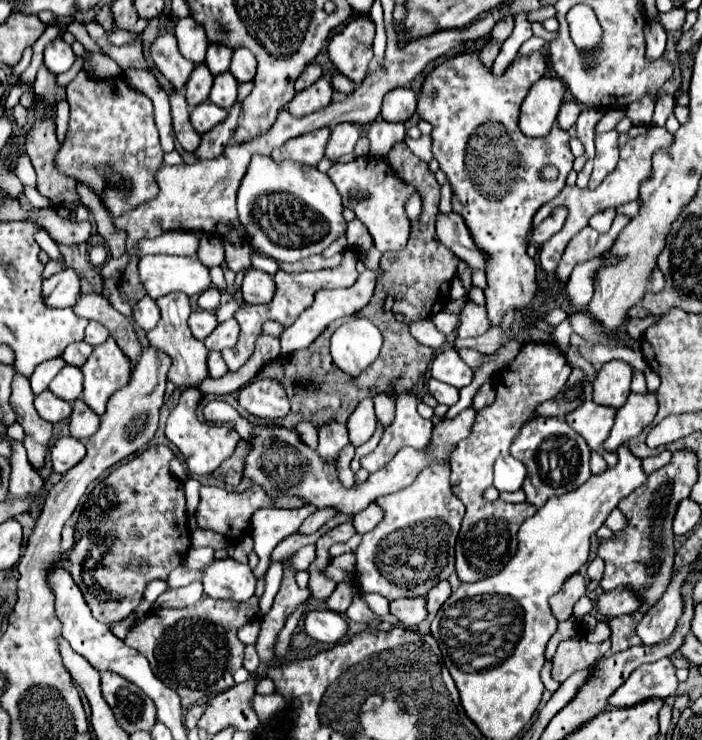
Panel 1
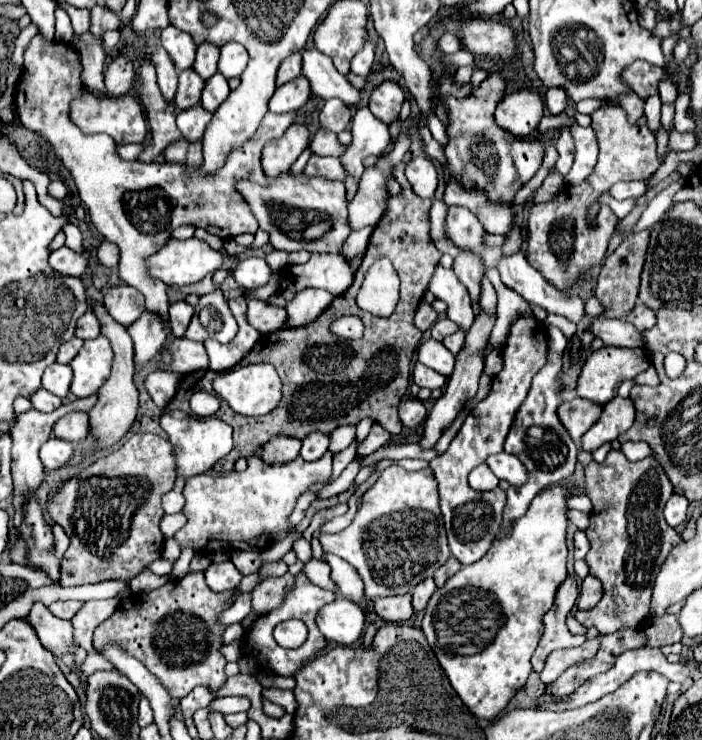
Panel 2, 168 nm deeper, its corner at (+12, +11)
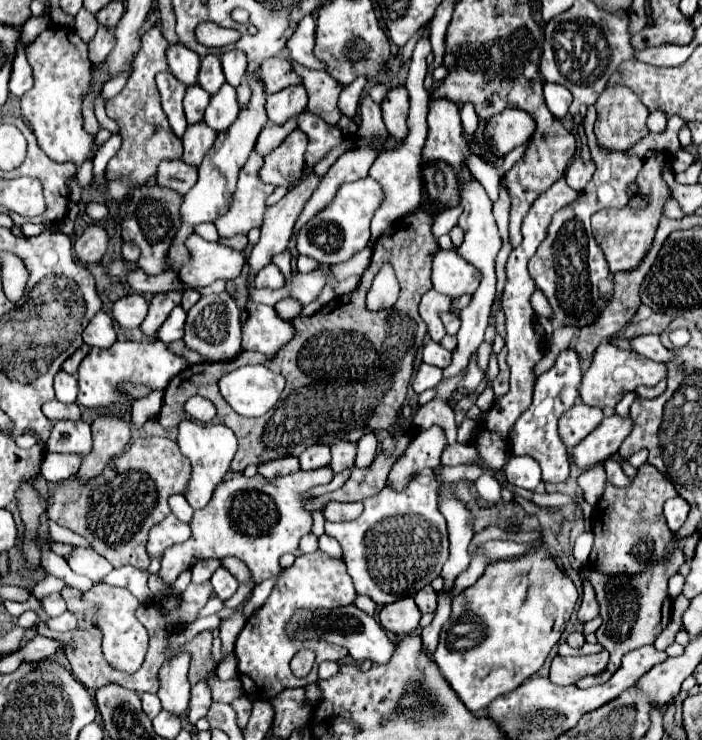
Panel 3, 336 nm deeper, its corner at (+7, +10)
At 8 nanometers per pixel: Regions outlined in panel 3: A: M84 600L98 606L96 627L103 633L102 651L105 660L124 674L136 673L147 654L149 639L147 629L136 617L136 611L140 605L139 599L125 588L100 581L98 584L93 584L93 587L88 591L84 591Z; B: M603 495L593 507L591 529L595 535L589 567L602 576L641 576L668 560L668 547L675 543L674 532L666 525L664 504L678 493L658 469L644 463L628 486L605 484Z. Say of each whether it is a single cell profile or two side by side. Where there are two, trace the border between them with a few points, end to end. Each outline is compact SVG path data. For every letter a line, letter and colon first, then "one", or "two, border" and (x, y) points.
A: one
B: one

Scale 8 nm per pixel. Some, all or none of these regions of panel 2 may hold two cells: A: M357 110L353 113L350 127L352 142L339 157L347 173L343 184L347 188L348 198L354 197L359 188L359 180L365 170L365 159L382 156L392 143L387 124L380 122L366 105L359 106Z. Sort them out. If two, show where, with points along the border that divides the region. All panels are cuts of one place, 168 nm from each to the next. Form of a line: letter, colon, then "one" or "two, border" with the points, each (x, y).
A: one

